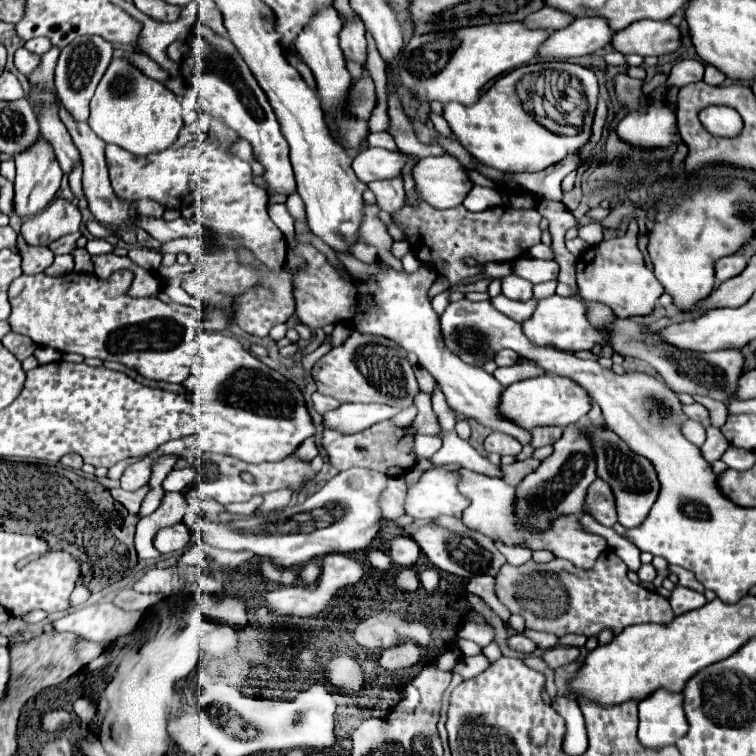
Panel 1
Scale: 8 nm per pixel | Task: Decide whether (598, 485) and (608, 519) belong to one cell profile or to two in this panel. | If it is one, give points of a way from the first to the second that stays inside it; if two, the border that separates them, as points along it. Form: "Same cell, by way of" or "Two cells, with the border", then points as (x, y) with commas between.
Same cell, by way of (601, 518)

